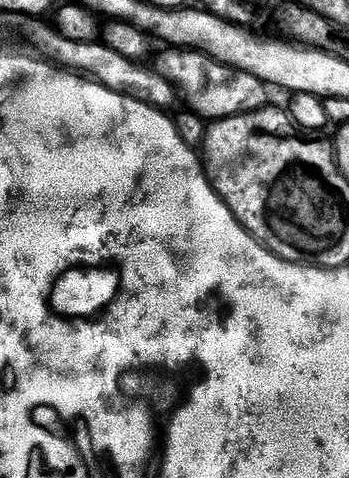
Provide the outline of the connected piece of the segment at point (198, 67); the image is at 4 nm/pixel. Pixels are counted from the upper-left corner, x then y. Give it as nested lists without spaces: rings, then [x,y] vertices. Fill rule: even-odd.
[[[202,53],[198,57],[187,57],[187,61],[183,61],[183,69],[179,69],[179,65],[175,65],[175,69],[171,69],[171,65],[166,67],[164,77],[168,73],[175,73],[175,77],[179,77],[183,85],[187,85],[187,92],[181,95],[182,100],[191,104],[193,112],[207,117],[208,122],[268,108],[269,86],[266,81],[257,79],[257,75],[249,75],[240,69],[217,63],[212,57],[204,57]]]

